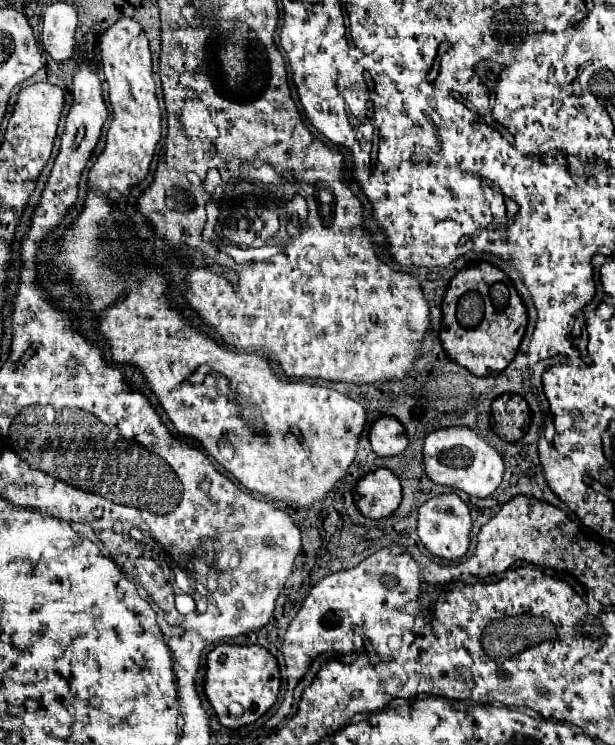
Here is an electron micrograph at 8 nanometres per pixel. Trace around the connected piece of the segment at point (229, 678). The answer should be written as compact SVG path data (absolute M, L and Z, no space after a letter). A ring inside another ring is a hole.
M217 645L207 655L203 689L223 727L239 729L243 725L255 723L261 715L265 715L273 707L279 695L279 687L281 679L277 659L261 645ZM231 703L239 703L245 713L241 717L231 717L229 715Z

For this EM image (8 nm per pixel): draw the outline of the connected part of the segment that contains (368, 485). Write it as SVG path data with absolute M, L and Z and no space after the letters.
M385 469L365 473L353 487L355 507L369 519L391 515L401 503L401 483Z

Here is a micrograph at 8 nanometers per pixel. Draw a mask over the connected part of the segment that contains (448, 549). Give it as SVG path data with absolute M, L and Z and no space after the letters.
M455 493L437 495L419 507L417 533L419 533L419 539L423 541L423 545L427 547L427 551L433 553L435 557L449 559L449 561L461 559L469 549L471 525L473 525L473 521L471 521L469 507Z

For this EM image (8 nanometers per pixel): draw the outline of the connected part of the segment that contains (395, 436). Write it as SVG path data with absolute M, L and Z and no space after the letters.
M379 417L369 429L369 441L373 453L379 457L399 455L407 447L405 427L395 417Z

